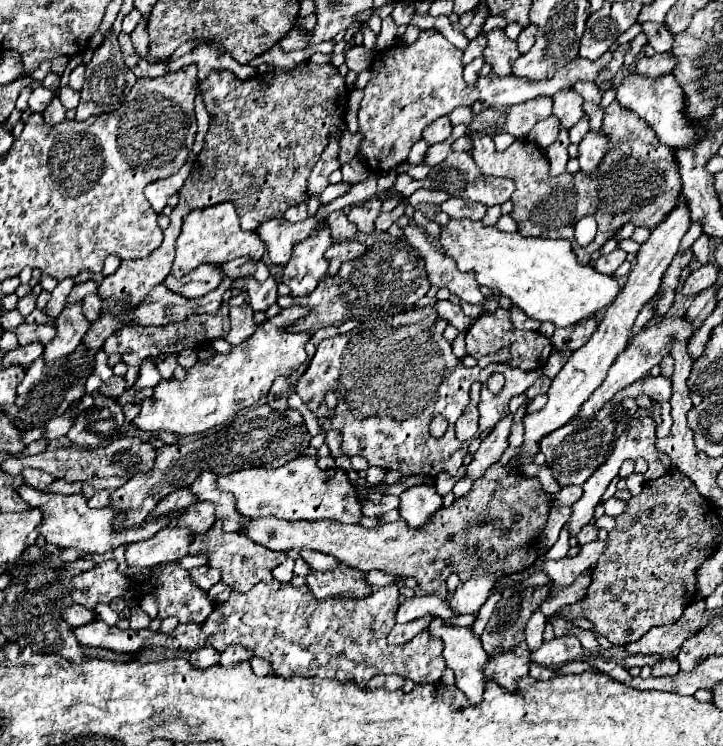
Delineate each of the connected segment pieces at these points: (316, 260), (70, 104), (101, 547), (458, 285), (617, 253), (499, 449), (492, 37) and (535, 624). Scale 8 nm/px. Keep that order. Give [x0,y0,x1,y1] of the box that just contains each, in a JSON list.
[[282,226,332,296],[58,86,80,110],[18,486,180,554],[404,224,486,306],[594,248,626,274],[466,414,514,480],[484,30,520,76],[526,610,546,650]]

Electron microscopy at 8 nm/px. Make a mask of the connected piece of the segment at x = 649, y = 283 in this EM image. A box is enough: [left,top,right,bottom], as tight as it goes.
[510,202,690,474]

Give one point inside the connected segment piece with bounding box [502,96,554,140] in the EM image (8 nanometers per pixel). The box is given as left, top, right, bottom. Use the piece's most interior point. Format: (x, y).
(521, 118)

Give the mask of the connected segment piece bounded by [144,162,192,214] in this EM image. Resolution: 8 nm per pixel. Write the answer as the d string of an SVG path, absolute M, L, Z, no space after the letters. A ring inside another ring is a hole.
M186 162L186 164L180 168L180 172L176 172L174 176L164 178L164 180L156 180L156 182L152 182L152 184L148 184L148 186L144 188L144 196L146 196L146 200L150 202L150 206L154 208L154 212L160 214L162 208L166 206L168 198L182 188L184 180L186 180L188 174L190 174L190 166L192 166L192 164Z

